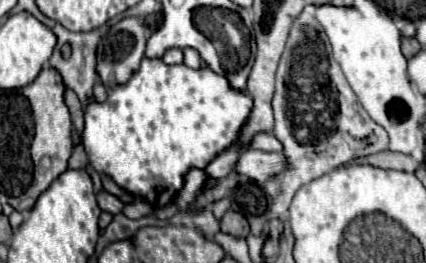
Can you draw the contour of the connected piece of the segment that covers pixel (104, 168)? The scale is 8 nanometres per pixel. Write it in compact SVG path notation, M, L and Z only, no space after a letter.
M144 58L140 70L128 84L110 90L104 104L92 102L84 114L84 150L92 168L108 174L120 188L142 194L152 206L164 206L182 188L182 176L190 168L202 168L222 150L226 150L240 134L252 110L252 98L230 90L226 78L210 74L210 70L192 70L186 64L168 66L160 58Z

